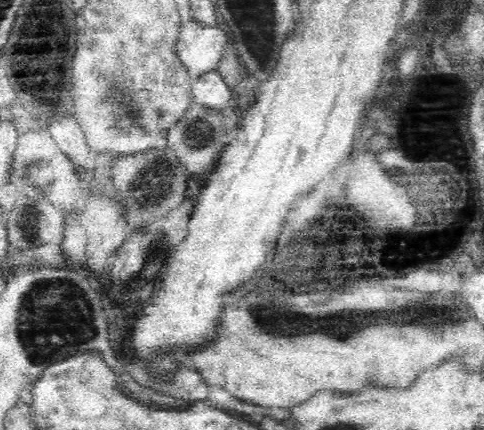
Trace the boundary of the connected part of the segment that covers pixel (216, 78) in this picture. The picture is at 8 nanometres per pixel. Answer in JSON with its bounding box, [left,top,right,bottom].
[192,70,232,110]

